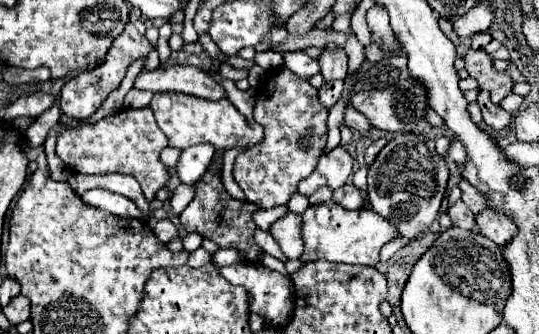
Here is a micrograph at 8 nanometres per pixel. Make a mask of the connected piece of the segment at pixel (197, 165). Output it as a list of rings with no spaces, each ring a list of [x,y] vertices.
[[[200,144],[200,146],[192,146],[182,150],[178,162],[176,162],[176,172],[178,178],[184,184],[194,184],[200,180],[200,176],[206,172],[206,168],[212,162],[212,148],[208,148],[208,144]]]

